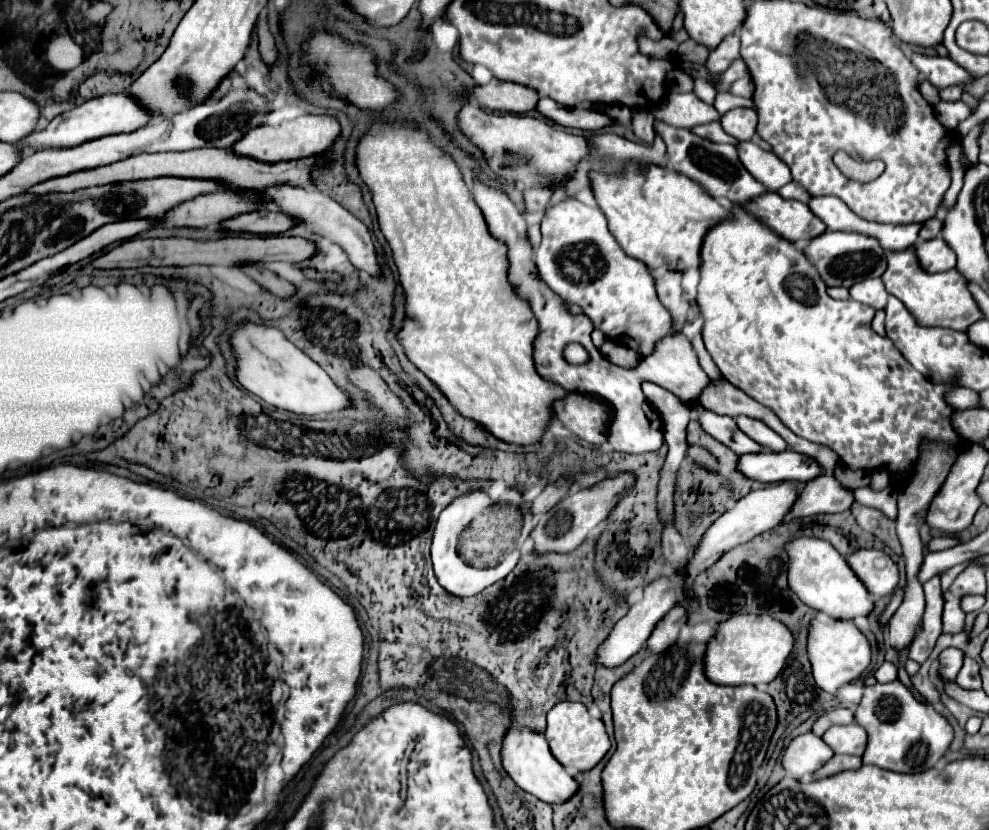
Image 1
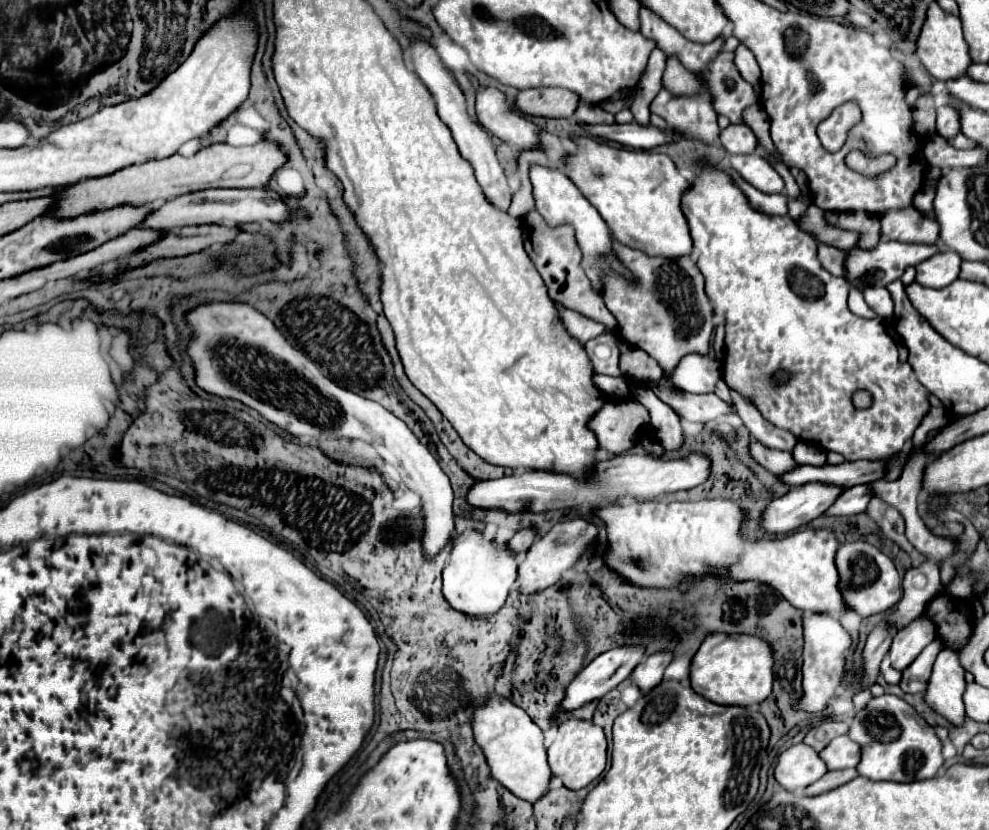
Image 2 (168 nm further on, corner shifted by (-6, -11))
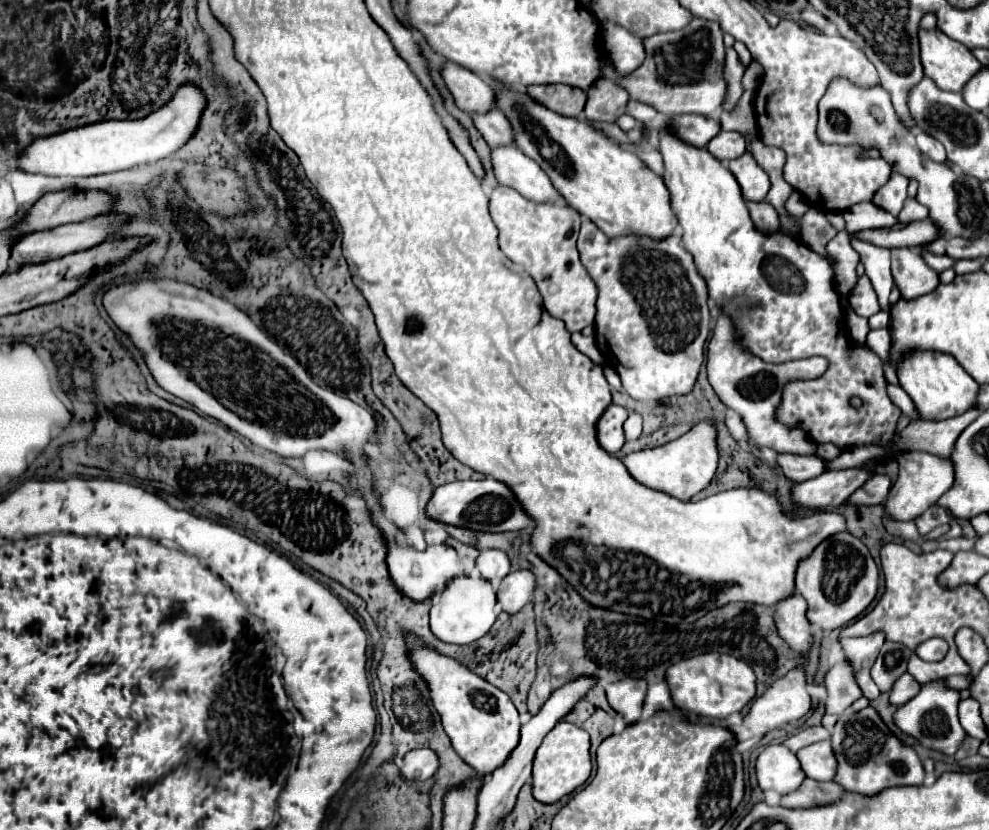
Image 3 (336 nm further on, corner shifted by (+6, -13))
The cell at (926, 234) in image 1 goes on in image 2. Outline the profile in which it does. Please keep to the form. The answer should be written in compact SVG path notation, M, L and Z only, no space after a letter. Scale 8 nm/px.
M907 207L905 211L889 211L881 221L881 235L885 239L901 243L937 243L939 225L931 219L925 219L917 209Z

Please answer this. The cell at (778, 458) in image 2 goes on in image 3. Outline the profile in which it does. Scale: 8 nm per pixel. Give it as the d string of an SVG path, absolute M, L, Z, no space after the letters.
M777 455L777 465L783 471L783 475L795 483L813 479L821 471L825 471L823 461L817 455Z

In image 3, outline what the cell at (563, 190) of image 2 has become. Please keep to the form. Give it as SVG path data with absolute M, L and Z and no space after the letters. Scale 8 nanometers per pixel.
M517 147L491 151L495 177L501 185L519 191L525 199L535 203L559 203L563 197L553 189L549 177L539 169L533 159L525 157Z

